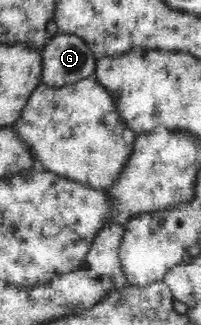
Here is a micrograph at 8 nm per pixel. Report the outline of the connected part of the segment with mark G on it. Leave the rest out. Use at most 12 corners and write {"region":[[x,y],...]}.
{"region":[[57,33],[42,50],[42,82],[62,87],[95,75],[79,35]]}

